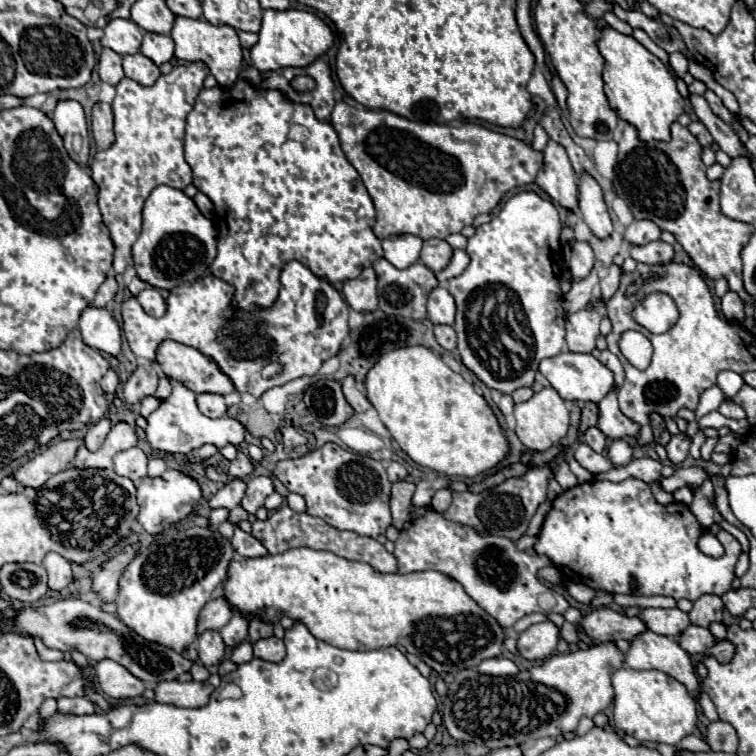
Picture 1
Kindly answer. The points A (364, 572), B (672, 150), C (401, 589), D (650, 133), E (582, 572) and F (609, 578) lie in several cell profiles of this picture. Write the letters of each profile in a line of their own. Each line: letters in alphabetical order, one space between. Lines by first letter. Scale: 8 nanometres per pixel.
A C
B
D
E F

